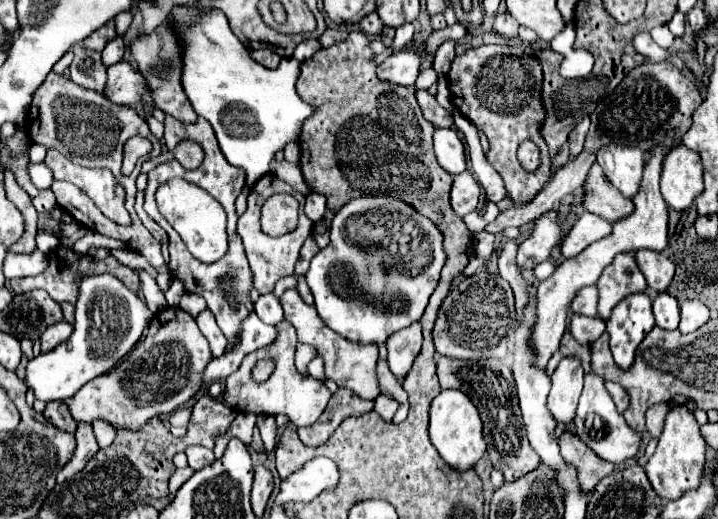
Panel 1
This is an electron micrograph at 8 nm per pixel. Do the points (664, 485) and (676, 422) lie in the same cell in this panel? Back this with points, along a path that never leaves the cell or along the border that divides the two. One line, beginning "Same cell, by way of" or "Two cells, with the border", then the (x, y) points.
Same cell, by way of (669, 456), (675, 439)

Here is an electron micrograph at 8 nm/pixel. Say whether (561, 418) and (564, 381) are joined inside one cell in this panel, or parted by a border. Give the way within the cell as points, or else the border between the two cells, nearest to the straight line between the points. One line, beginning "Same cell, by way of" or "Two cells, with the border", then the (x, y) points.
Same cell, by way of (566, 400)

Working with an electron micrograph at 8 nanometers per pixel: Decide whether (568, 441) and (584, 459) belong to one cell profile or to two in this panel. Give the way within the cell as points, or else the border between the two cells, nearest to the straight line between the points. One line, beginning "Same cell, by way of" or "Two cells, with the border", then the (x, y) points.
Same cell, by way of (577, 456)

